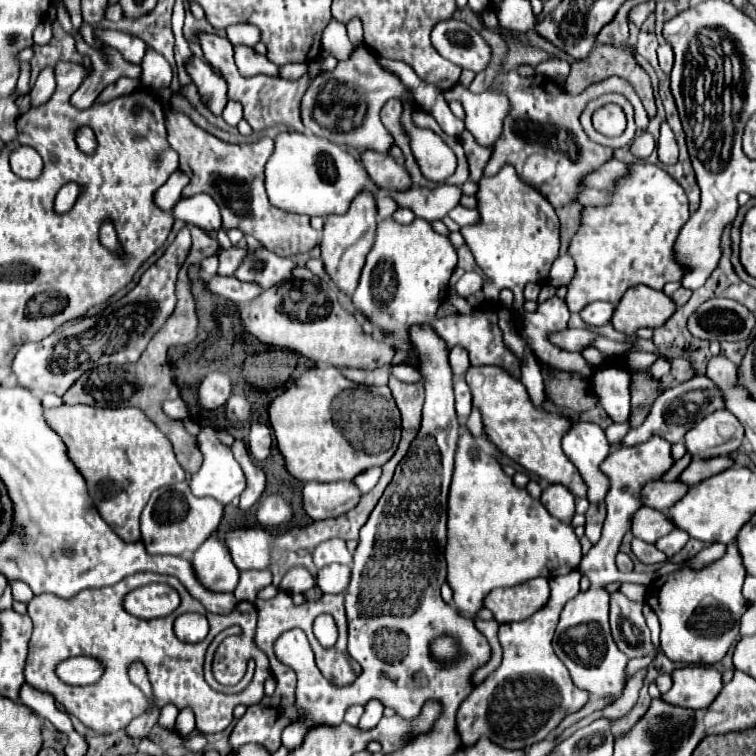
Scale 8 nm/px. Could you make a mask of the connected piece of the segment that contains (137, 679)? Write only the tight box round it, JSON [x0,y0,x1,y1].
[128,661,152,697]

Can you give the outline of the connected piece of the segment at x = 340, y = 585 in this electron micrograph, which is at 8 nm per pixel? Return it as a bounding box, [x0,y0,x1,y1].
[316,565,351,593]

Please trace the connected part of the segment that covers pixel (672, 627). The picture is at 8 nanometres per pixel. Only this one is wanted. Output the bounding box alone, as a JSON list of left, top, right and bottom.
[648,541,748,665]

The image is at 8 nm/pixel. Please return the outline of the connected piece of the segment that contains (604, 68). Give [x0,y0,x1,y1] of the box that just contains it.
[564,45,656,117]

